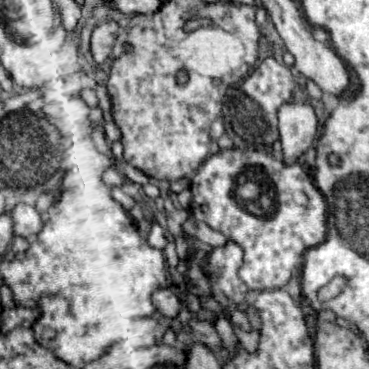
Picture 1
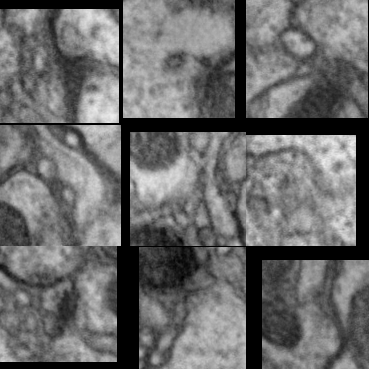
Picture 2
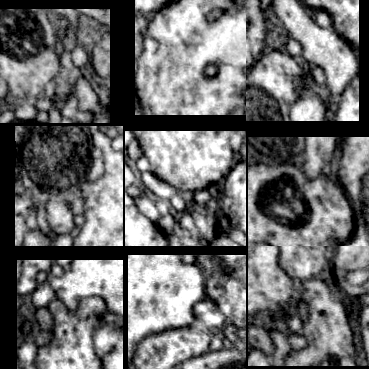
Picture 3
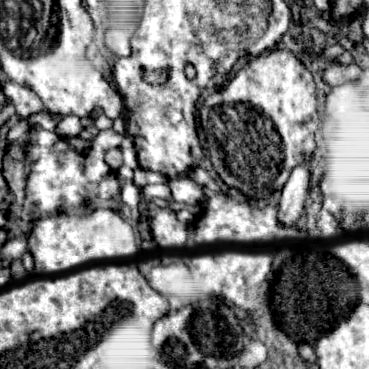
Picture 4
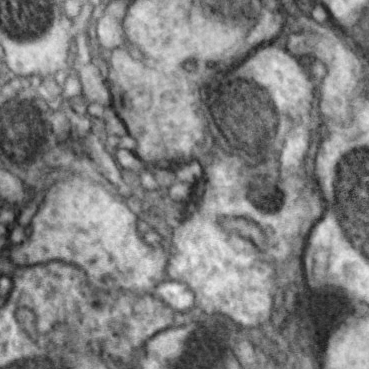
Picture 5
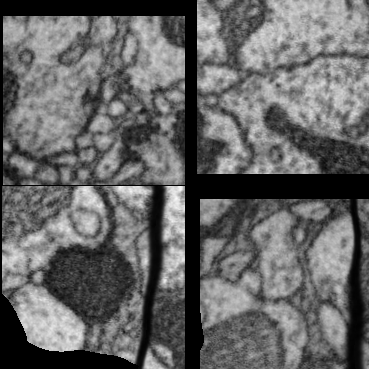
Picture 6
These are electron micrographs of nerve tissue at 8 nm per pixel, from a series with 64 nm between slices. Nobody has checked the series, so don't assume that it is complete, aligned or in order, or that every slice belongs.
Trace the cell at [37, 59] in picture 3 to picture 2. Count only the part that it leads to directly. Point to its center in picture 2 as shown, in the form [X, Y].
[154, 140]

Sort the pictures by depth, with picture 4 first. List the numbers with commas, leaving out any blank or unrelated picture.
4, 6, 5, 2, 3, 1

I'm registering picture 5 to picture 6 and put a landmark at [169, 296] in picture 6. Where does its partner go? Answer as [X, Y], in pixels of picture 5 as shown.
[212, 319]

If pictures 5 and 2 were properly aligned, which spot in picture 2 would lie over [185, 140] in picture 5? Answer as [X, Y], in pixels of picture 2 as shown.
[55, 256]

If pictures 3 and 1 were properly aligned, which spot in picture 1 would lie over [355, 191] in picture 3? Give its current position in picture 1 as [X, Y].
[326, 192]

